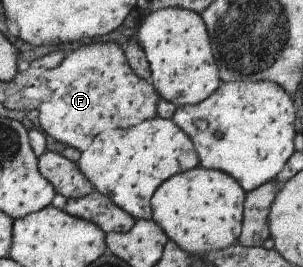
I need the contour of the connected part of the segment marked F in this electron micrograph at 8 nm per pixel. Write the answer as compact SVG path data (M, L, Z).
M114 42L88 43L78 47L68 55L60 67L45 71L45 80L52 87L50 101L42 102L38 110L40 127L48 139L56 139L58 144L74 147L80 152L87 150L94 138L107 129L120 129L135 126L144 120L157 116L157 105L162 99L156 91L153 81L136 75L126 59L120 44Z

